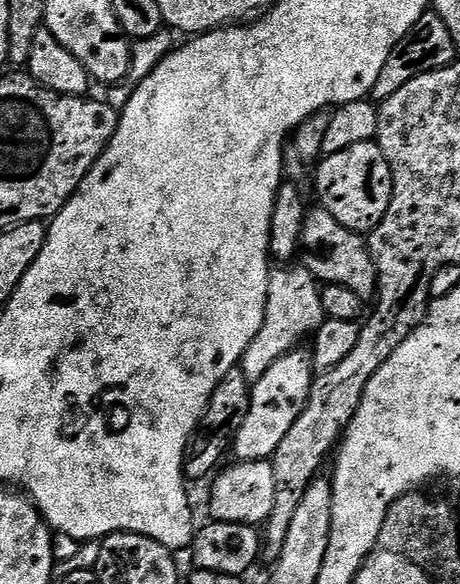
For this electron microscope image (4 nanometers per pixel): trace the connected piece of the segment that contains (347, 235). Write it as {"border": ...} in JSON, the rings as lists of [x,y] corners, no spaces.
{"border":[[[322,207],[309,208],[308,218],[306,218],[302,227],[298,261],[299,264],[310,271],[310,275],[315,277],[317,282],[324,285],[350,287],[350,291],[354,291],[354,295],[365,299],[372,299],[376,296],[376,268],[374,267],[372,253],[368,250],[367,240],[352,229],[342,227],[342,223],[338,223],[338,219],[334,219],[334,215],[330,215],[330,211],[326,211]]]}

